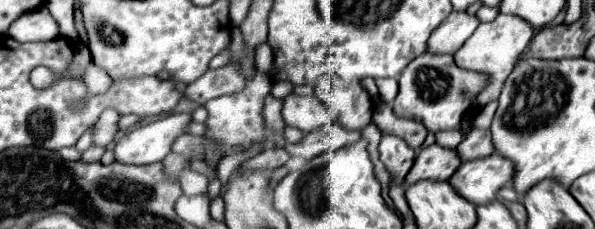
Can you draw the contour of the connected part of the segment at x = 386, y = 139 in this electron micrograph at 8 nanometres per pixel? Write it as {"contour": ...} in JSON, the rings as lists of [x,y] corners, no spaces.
{"contour":[[[384,133],[378,145],[380,161],[386,165],[386,169],[396,177],[396,181],[402,181],[404,175],[412,167],[412,159],[416,157],[416,151],[408,147],[408,143],[392,133]]]}

